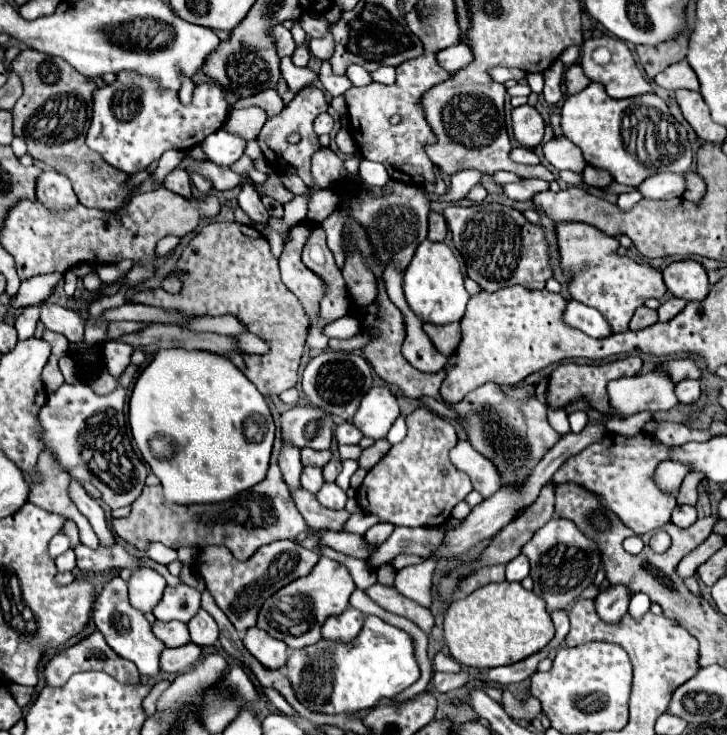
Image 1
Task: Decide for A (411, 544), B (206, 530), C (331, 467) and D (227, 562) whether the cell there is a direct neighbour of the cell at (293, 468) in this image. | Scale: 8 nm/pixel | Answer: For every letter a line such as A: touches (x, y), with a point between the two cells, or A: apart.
A: apart
B: touches (282, 476)
C: apart
D: apart

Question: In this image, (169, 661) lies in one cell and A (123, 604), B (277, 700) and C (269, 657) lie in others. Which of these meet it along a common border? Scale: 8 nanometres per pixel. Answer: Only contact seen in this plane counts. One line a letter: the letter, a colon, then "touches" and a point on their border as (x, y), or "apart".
A: touches (158, 659)
B: apart
C: apart

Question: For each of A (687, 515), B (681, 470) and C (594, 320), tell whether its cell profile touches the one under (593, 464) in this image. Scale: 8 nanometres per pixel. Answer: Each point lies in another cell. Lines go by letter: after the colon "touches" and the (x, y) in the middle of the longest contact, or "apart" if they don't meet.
A: touches (672, 512)
B: touches (657, 483)
C: apart

